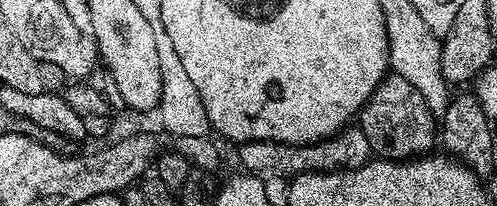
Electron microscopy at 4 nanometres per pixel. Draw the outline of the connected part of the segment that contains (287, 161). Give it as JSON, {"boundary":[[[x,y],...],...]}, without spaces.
{"boundary":[[[348,126],[328,140],[318,140],[316,144],[278,144],[272,140],[254,140],[238,145],[239,164],[244,173],[255,178],[267,176],[287,176],[294,178],[310,172],[350,172],[365,166],[373,158],[369,138],[358,126]]]}

